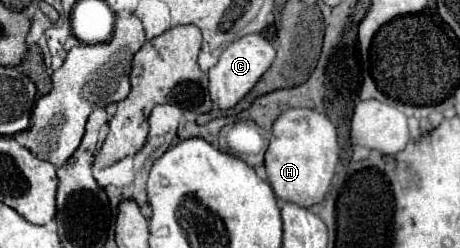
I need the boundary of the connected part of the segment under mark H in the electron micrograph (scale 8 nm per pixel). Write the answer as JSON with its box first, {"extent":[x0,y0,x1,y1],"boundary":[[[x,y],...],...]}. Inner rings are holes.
{"extent":[265,108,342,208],"boundary":[[[309,108],[285,110],[273,124],[269,148],[265,152],[267,180],[277,198],[309,208],[323,200],[329,190],[335,166],[342,158],[337,144],[337,130],[325,114]]]}

